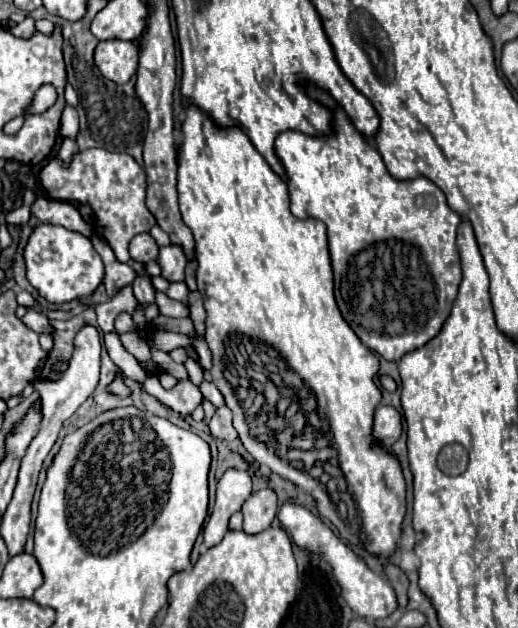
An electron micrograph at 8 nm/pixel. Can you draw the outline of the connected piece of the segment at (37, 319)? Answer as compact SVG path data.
M29 310L23 318L23 324L27 324L29 328L33 328L35 332L51 332L51 326L49 326L49 320L47 320L47 316L45 314L41 314L41 312L35 312L35 310Z

